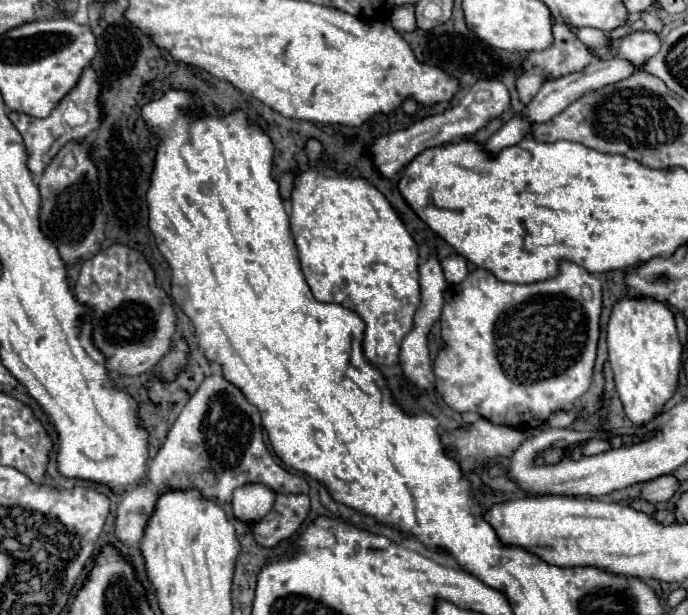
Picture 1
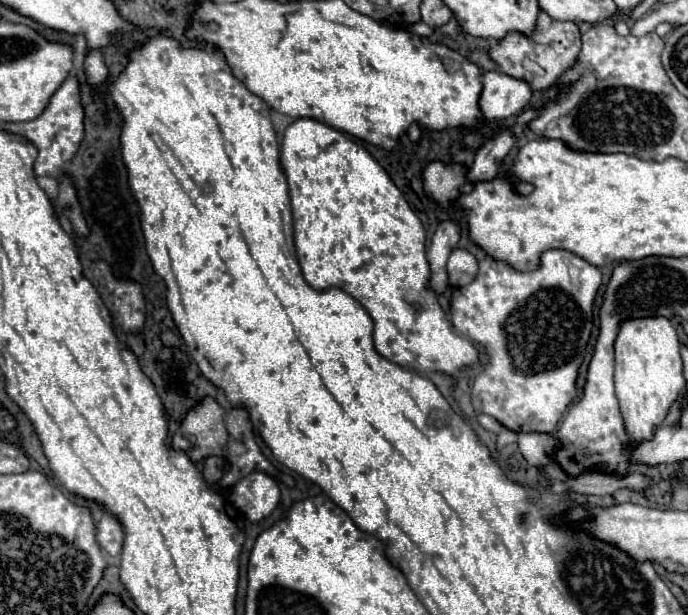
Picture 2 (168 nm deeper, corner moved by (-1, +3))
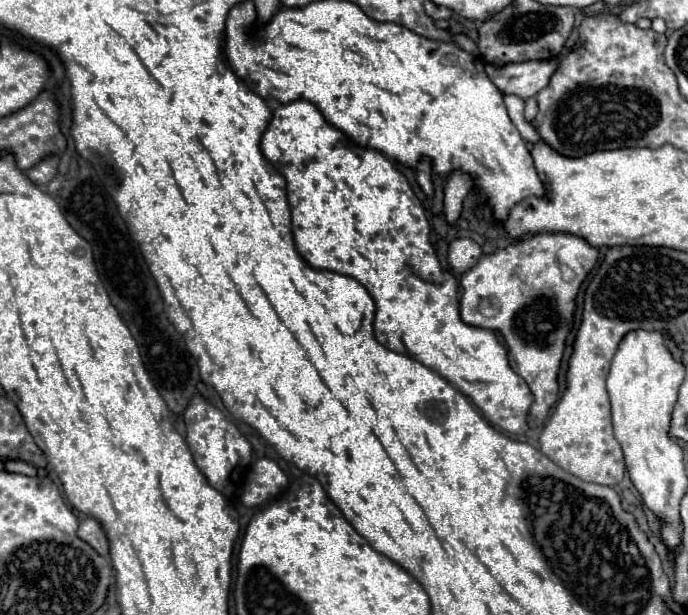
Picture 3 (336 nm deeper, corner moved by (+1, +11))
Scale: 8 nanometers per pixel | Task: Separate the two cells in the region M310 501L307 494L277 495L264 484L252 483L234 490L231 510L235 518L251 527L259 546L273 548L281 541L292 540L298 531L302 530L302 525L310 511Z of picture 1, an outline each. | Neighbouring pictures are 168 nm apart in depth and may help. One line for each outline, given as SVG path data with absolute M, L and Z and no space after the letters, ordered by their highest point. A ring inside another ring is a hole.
M260 483L246 484L236 488L232 497L232 512L235 518L252 527L262 520L274 506L276 492Z
M279 493L270 512L251 527L258 545L273 548L281 541L292 540L302 530L310 501L307 494Z

